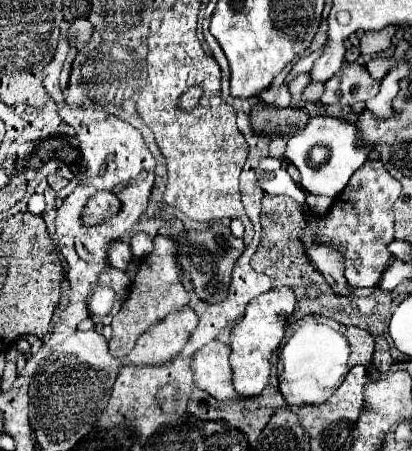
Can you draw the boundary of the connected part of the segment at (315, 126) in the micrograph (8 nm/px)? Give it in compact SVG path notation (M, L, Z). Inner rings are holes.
M312 117L308 121L308 125L292 135L288 139L288 149L286 149L286 159L290 163L294 163L300 171L300 177L302 177L302 189L312 193L312 195L326 195L326 197L336 197L348 183L348 179L352 177L352 173L362 167L362 163L368 159L370 155L370 149L368 147L358 147L356 145L356 125L352 123L346 123L342 119L336 119L336 117ZM316 145L322 145L330 151L330 157L326 163L318 165L318 167L310 167L308 159L310 159L310 149L316 147Z

